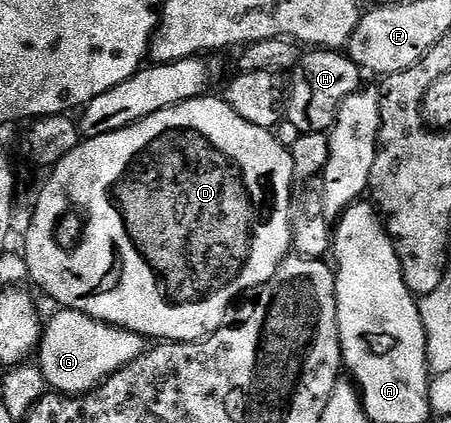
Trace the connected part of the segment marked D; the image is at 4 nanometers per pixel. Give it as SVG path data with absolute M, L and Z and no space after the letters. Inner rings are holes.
M212 93L177 103L174 107L168 107L159 113L151 113L151 117L140 119L130 127L106 135L82 138L78 146L48 172L49 180L46 181L45 188L37 199L37 208L33 211L33 220L29 223L29 232L25 235L23 248L29 266L29 279L37 282L55 302L61 303L57 305L71 311L84 311L91 318L98 319L100 323L122 327L125 331L134 331L136 335L143 335L149 341L195 343L198 339L213 334L215 330L213 322L224 317L225 306L236 295L241 295L252 287L260 288L268 284L276 276L282 259L290 254L293 241L291 208L295 203L293 169L295 173L292 150L282 144L270 128L251 125L251 121L243 121L243 117L239 117L239 113L235 113L235 109L231 109L231 105L225 102L224 98L217 96L216 99ZM72 207L81 211L85 220L81 223L81 239L75 240L73 247L64 247L57 240L57 226Z

